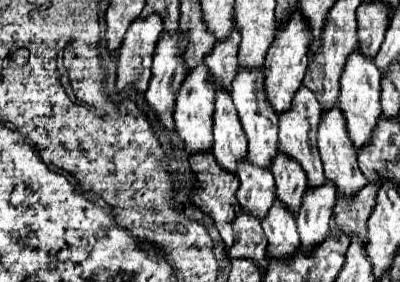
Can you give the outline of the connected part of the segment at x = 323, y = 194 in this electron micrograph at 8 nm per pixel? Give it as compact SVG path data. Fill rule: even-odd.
M322 183L322 187L308 187L302 205L298 211L298 233L300 233L300 249L310 251L318 243L322 243L330 229L332 207L336 201L336 187L332 183Z

